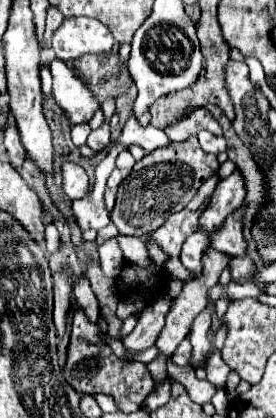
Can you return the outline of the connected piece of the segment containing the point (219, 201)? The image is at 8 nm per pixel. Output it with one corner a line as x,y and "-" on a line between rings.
234,170
228,178
218,182
218,186
208,202
208,208
200,216
200,228
206,234
216,230
234,208
244,204
244,198
246,198
244,176
240,170

